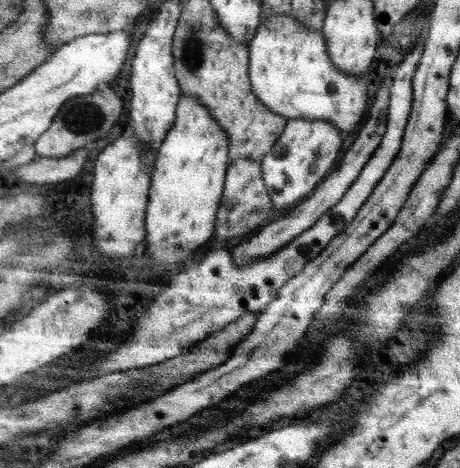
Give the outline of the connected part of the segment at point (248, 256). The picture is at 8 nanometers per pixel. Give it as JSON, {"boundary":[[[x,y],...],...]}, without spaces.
{"boundary":[[[388,74],[386,78],[382,80],[382,86],[380,86],[372,106],[368,112],[368,119],[362,129],[357,132],[356,139],[350,146],[350,149],[342,156],[338,168],[333,173],[326,175],[315,190],[310,194],[310,198],[302,201],[302,203],[292,209],[292,211],[278,220],[266,225],[256,235],[240,243],[232,251],[232,262],[238,264],[238,266],[246,266],[251,263],[252,260],[260,260],[260,258],[266,258],[268,255],[273,255],[274,252],[278,252],[280,248],[288,246],[291,240],[294,240],[299,234],[305,233],[308,228],[312,228],[318,219],[327,212],[329,208],[332,208],[338,201],[348,192],[350,185],[358,178],[362,169],[367,165],[370,157],[374,154],[374,151],[380,147],[382,137],[386,132],[386,123],[388,122],[388,105],[390,97],[390,85],[392,85],[392,75]]]}

